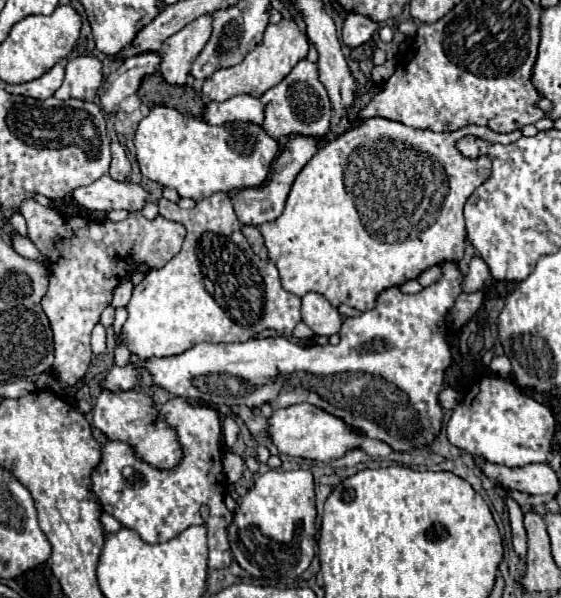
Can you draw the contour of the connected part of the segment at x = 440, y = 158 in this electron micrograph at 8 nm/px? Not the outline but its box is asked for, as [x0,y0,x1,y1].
[260,118,522,312]

